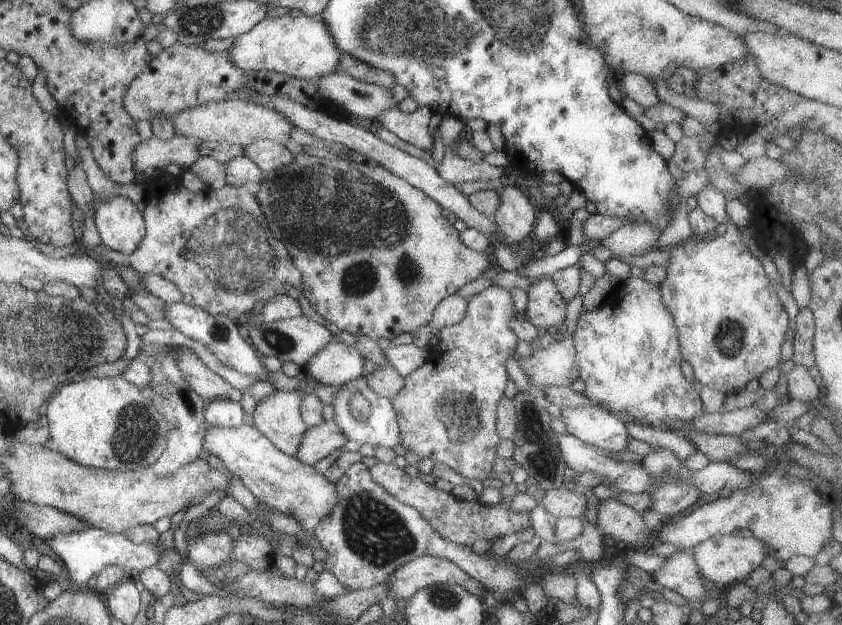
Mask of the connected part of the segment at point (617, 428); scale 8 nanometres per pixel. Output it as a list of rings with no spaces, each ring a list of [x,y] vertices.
[[[581,405],[560,409],[560,419],[566,432],[582,443],[602,451],[627,450],[630,437],[621,421],[613,412],[599,405]]]

